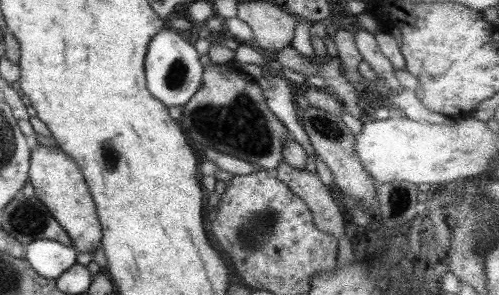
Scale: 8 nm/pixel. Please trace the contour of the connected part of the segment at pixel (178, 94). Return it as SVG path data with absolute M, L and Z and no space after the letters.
M167 26L159 30L150 38L143 63L145 89L167 109L183 107L201 86L203 76L200 54L195 51L193 45L185 41L182 33Z

